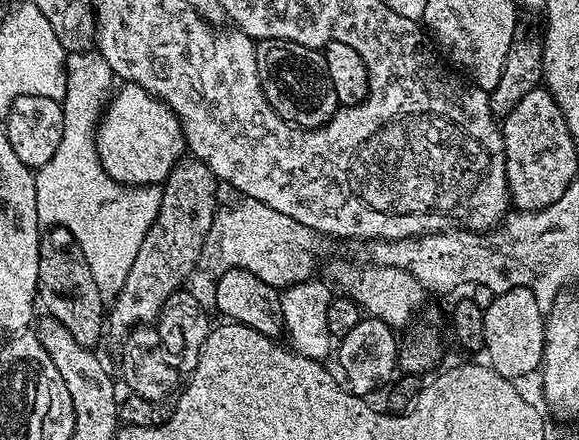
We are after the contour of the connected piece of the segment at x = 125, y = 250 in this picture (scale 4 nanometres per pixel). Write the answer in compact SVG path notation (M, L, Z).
M87 48L67 53L65 64L69 86L68 125L52 160L37 167L34 176L36 212L43 227L62 226L73 236L79 250L84 252L88 260L92 280L96 280L96 288L100 288L103 299L113 300L120 288L124 288L124 280L128 280L128 268L132 268L132 260L136 260L136 252L140 252L140 244L144 244L144 236L156 220L162 199L162 187L158 184L132 186L117 182L108 176L108 172L100 164L94 147L96 123L101 119L104 107L116 86L112 68L108 68L108 60L104 60L104 56L98 53L97 49Z

